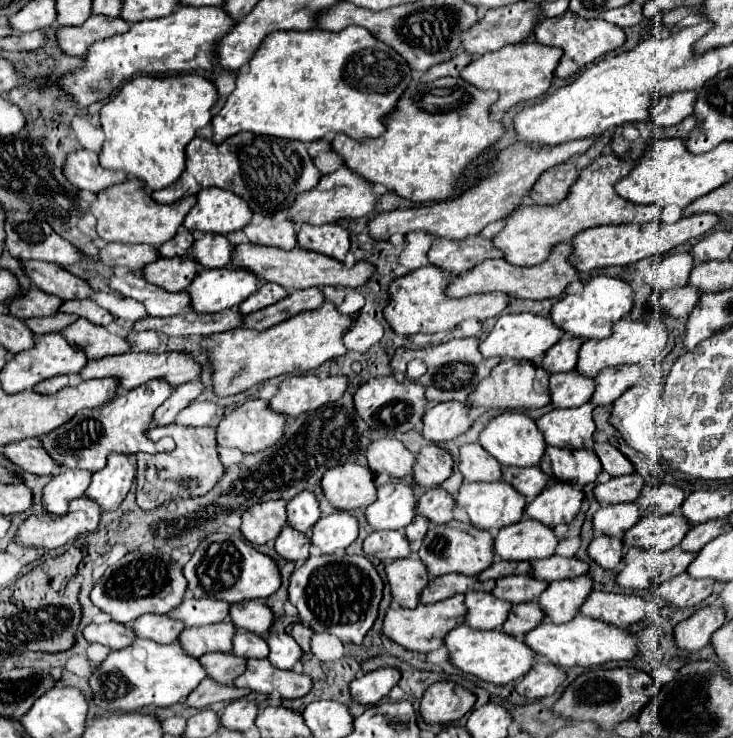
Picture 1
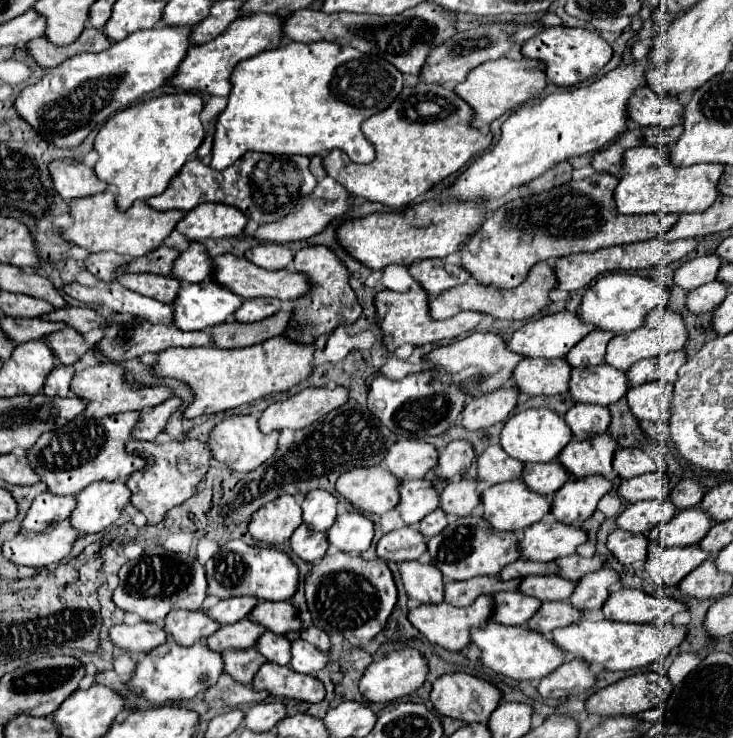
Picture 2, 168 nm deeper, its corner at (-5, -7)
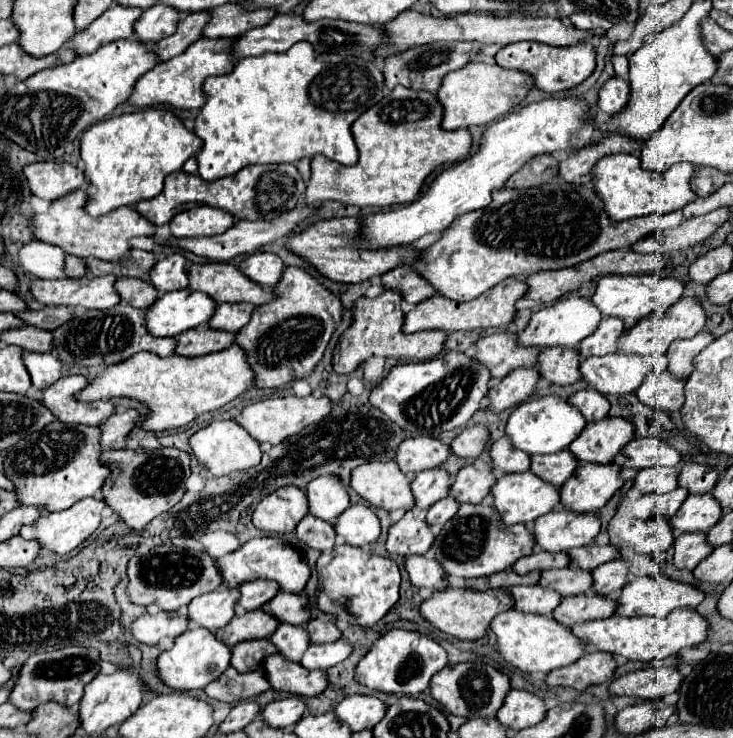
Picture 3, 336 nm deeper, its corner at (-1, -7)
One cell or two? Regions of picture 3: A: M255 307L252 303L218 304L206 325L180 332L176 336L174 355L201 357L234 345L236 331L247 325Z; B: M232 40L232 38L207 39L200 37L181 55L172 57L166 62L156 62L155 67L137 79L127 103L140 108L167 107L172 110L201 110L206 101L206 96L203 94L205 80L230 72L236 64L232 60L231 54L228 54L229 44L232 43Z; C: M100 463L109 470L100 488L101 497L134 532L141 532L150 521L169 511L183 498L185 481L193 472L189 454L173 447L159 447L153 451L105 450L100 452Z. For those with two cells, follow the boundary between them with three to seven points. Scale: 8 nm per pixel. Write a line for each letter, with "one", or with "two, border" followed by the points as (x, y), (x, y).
A: two, border (204, 325), (216, 330), (235, 332)
B: one
C: one

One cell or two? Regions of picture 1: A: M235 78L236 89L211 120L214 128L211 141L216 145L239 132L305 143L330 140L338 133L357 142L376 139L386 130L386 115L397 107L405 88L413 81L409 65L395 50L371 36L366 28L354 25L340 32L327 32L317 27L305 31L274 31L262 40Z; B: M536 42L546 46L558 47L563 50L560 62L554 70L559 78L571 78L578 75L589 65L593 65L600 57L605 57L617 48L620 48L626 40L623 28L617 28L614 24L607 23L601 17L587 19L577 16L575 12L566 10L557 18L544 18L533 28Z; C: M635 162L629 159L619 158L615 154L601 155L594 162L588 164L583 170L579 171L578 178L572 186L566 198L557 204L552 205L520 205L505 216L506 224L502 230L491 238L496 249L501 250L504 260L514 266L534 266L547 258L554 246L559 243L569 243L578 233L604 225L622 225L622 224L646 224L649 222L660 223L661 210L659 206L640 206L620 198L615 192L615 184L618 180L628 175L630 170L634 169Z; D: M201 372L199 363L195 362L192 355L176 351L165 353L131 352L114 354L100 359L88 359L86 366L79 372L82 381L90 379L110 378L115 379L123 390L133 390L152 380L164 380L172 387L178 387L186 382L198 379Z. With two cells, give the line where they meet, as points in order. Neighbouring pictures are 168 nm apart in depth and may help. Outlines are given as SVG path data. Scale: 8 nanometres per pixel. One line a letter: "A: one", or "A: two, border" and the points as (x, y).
A: one
B: one
C: one
D: one

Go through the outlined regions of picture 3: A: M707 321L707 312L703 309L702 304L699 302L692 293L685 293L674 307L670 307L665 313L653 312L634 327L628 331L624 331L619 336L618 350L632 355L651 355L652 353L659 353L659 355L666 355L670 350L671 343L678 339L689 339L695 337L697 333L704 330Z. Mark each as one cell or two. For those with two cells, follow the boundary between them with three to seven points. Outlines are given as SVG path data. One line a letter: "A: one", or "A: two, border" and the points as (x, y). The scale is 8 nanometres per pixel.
A: one

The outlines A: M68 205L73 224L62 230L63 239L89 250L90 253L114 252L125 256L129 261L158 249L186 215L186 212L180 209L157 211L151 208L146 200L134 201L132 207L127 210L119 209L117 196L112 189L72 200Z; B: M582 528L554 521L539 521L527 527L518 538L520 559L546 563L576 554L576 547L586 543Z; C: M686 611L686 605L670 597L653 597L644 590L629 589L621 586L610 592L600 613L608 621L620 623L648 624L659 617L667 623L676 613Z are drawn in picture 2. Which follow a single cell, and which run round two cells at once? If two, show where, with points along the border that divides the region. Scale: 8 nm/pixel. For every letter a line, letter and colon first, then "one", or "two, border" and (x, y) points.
A: one
B: one
C: one

